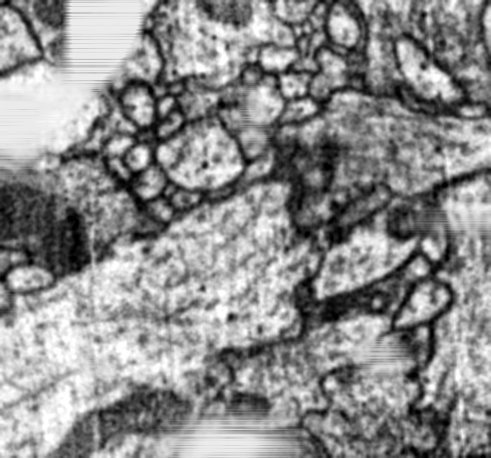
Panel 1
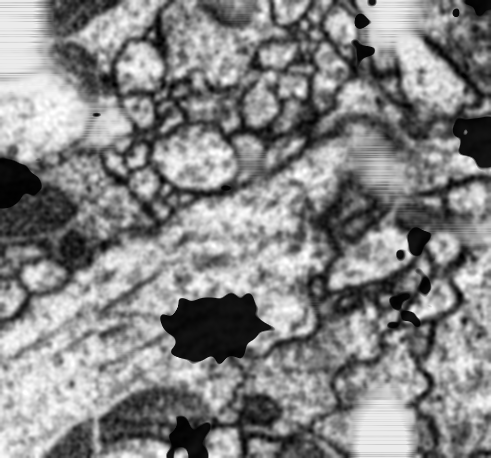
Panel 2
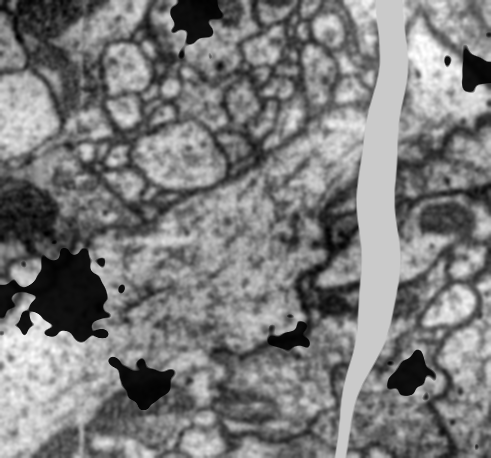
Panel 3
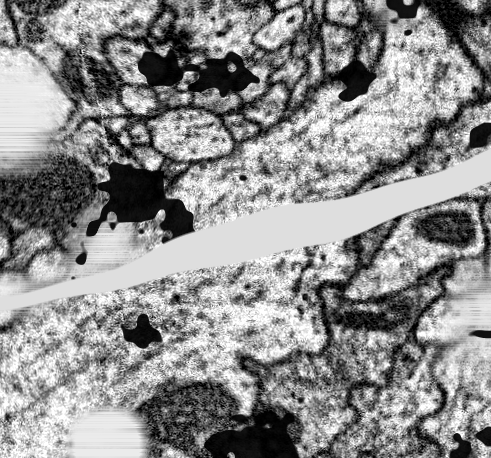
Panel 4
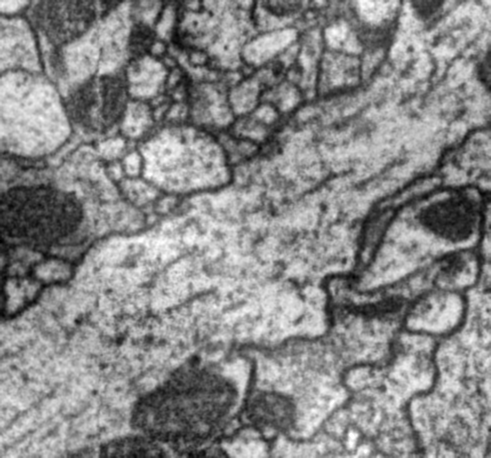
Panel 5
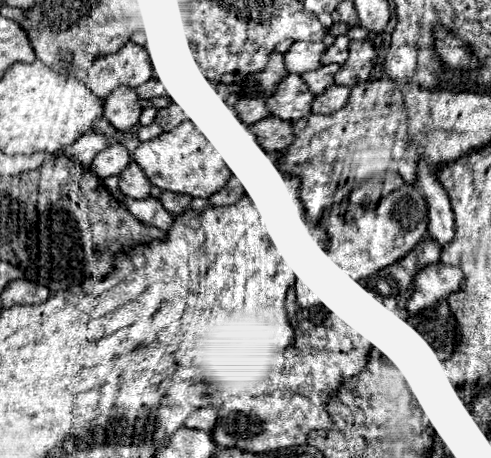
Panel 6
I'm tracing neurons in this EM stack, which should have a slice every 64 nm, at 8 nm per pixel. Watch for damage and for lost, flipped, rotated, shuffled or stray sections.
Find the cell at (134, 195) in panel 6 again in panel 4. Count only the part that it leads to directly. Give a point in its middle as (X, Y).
(147, 156)

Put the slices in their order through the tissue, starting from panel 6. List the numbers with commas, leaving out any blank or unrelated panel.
6, 1, 2, 3, 4, 5

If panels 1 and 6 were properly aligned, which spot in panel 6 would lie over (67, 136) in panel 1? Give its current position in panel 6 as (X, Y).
(48, 137)

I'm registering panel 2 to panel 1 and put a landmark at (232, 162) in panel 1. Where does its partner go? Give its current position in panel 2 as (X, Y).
(231, 165)

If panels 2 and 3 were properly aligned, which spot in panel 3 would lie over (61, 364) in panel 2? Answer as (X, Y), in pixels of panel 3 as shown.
(50, 363)

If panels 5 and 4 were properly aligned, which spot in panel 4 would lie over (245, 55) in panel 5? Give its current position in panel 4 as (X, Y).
(253, 43)

